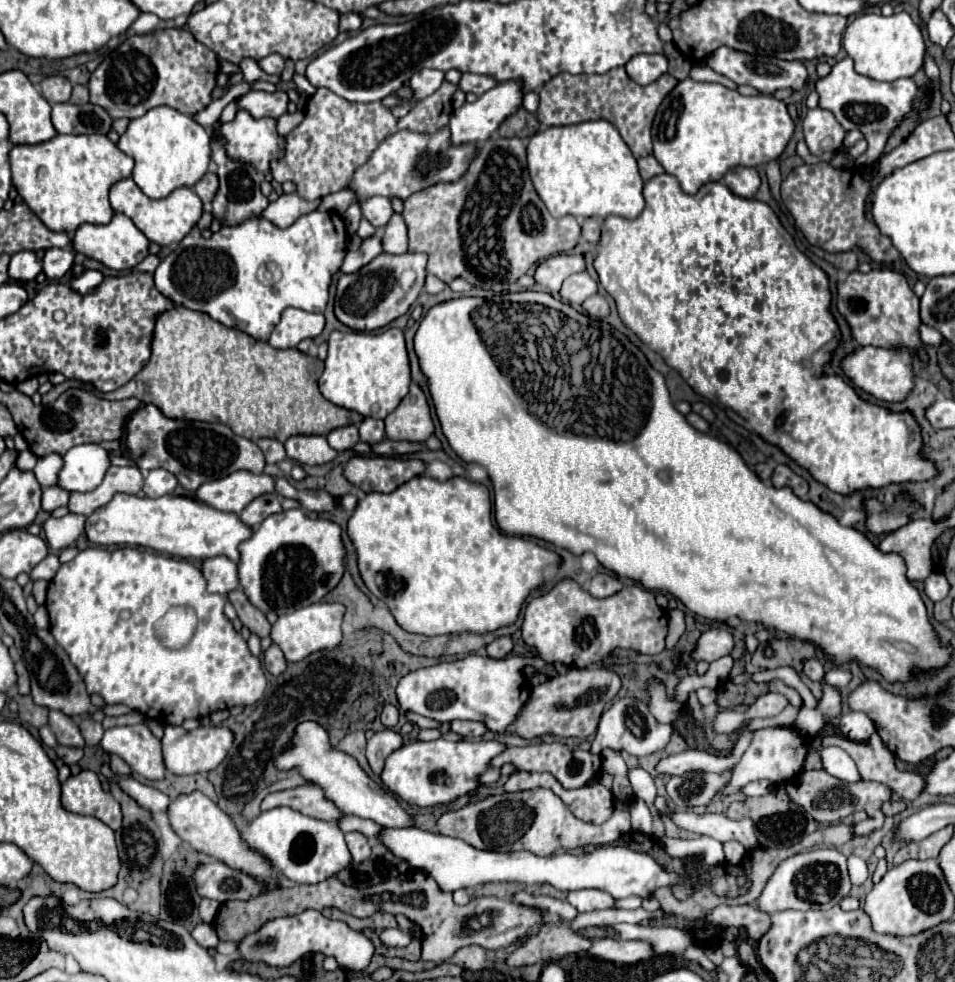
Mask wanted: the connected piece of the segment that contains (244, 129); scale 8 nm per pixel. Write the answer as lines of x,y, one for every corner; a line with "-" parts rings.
239,110
233,122
221,124
219,136
227,140
227,154
235,160
249,162
259,172
269,172
269,162
283,156
283,138
275,130
275,120
255,120
249,112

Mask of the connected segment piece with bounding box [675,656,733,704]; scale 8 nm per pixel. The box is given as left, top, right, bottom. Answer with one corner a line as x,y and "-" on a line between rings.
723,656
723,658
715,660
715,662
711,662
711,666
709,666
705,676
695,676
693,680
687,680
687,678
679,680
679,684
675,686
675,700
685,704
687,698
689,698
689,696
685,696
685,690
693,692
693,690
697,690
701,686
719,688
723,682
727,682
731,666
733,666
733,658
731,656

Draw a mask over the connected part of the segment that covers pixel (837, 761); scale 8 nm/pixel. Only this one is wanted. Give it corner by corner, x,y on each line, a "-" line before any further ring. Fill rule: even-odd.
819,734
813,736
813,748
815,748
815,752
821,756
823,768
825,768
831,776
835,776
835,778
839,778
839,780
847,780
847,782
861,780
861,776
859,776
859,772
857,772
857,766
855,766
855,764
849,764
851,760
849,760
849,756
847,756
845,750
841,750
841,748
825,748
825,746
821,744
821,736
819,736

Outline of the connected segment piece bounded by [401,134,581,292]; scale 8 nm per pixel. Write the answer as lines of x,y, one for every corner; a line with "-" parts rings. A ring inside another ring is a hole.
497,134
483,142
467,172
459,180
439,182
411,194
405,200
401,216
407,224
409,252
429,254
427,272
435,274
443,282
451,282
453,278
463,276
473,286
491,288
495,292
505,290
537,262
561,252
569,252
581,236
581,224
575,216
553,218
537,196
527,172
525,144
519,138
501,138

